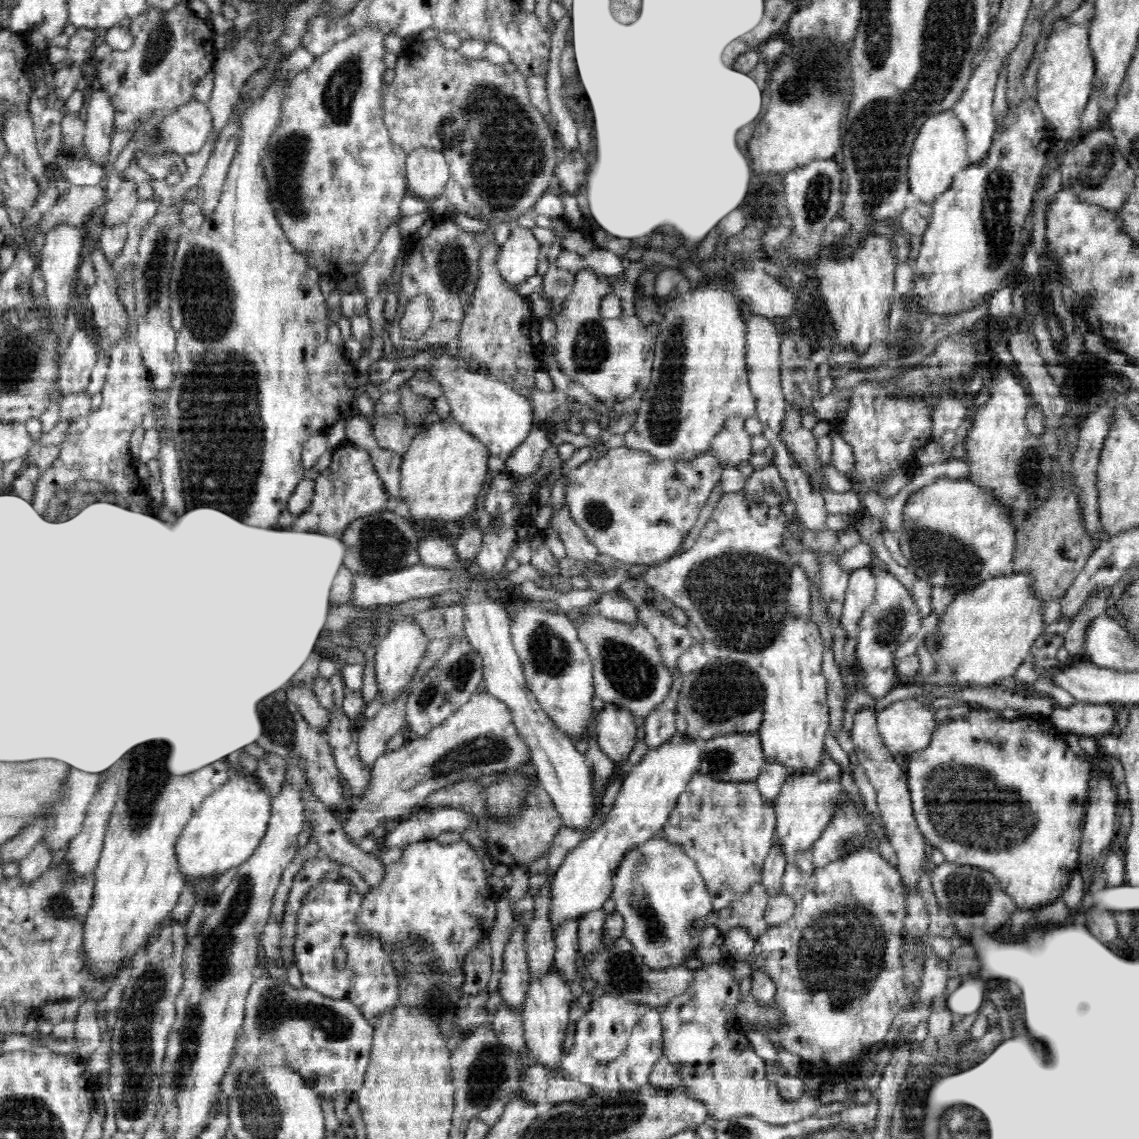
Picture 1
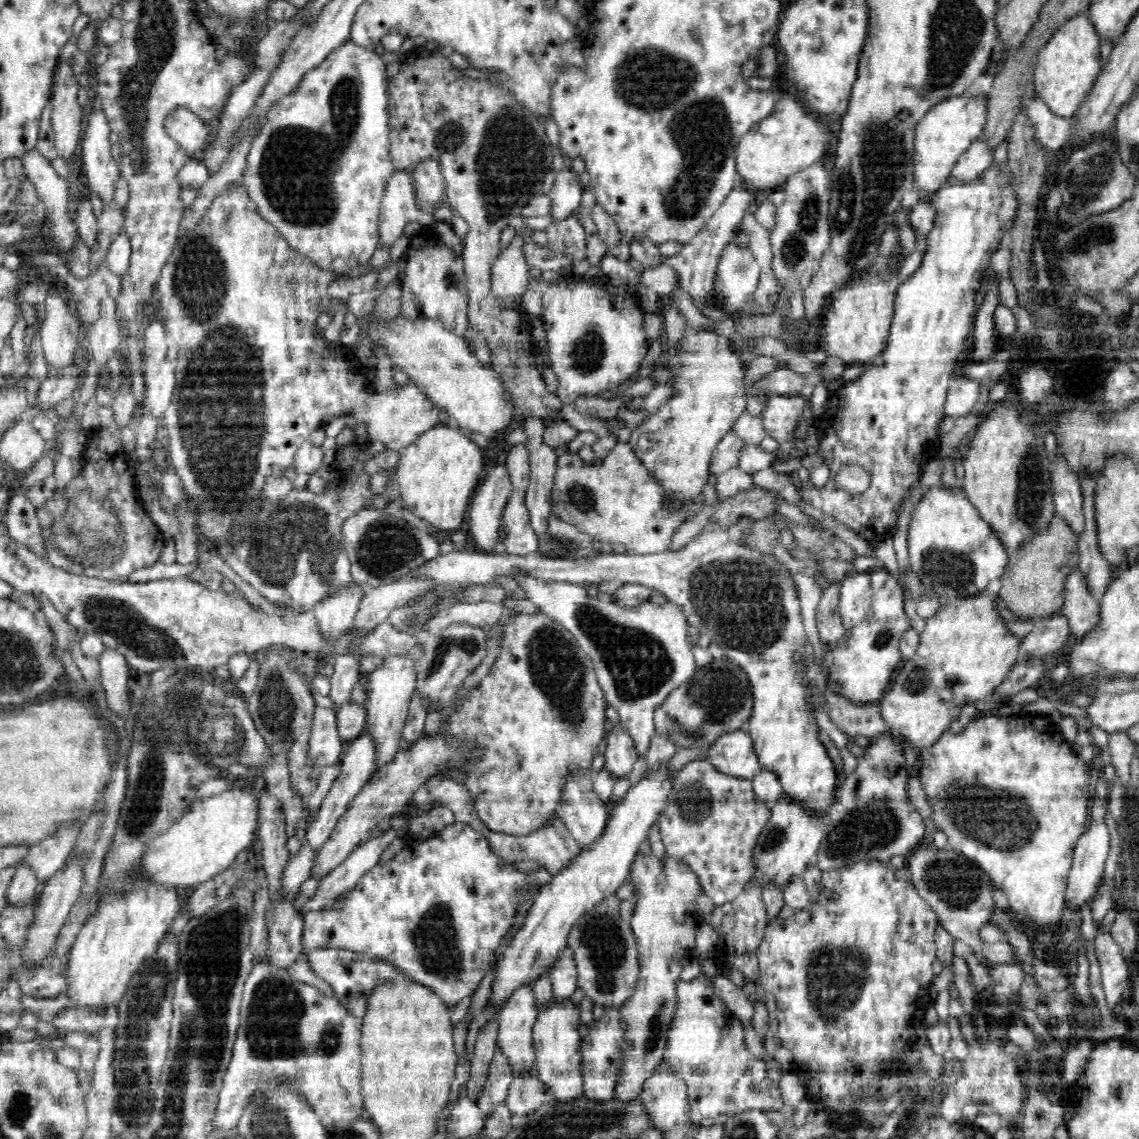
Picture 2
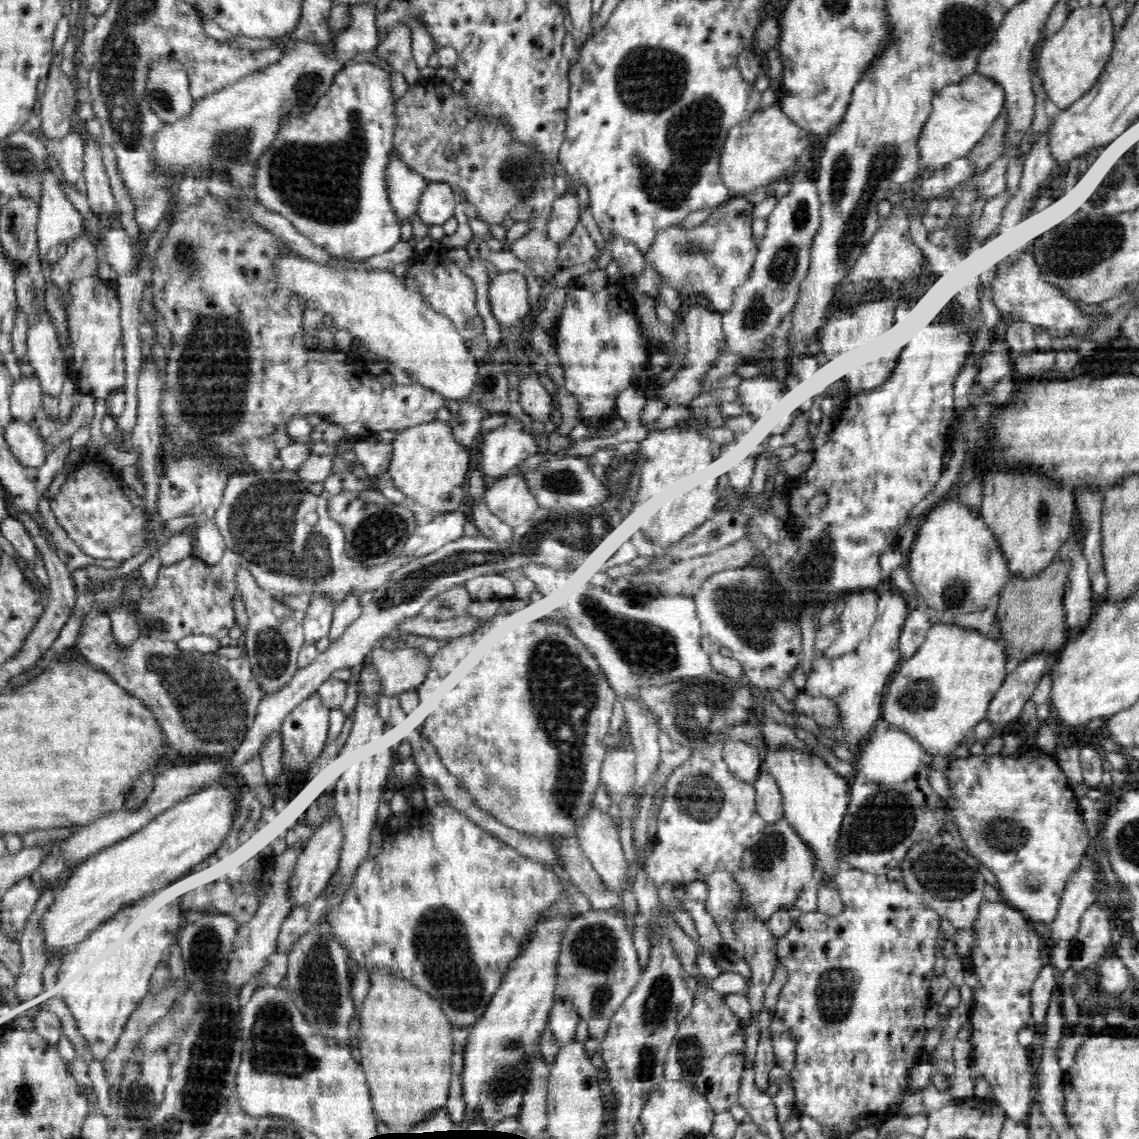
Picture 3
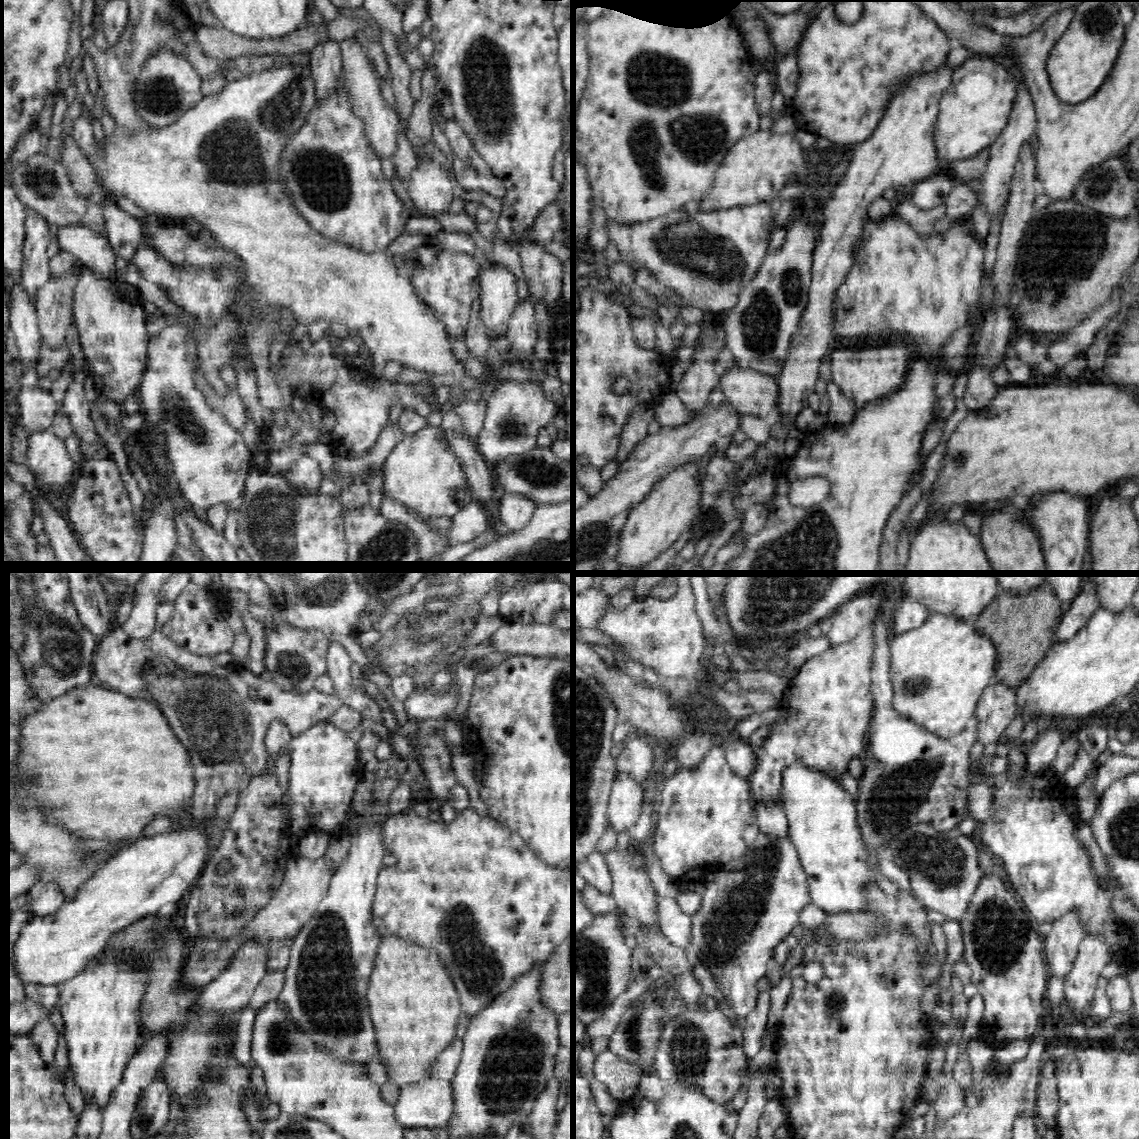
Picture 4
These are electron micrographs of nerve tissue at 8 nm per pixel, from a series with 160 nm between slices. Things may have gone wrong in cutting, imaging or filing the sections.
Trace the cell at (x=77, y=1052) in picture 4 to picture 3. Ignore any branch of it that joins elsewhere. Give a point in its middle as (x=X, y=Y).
(x=104, y=983)

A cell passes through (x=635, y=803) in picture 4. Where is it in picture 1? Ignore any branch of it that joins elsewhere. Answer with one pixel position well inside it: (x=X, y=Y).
(x=616, y=728)

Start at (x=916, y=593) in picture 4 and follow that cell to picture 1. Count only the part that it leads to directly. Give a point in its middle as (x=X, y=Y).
(x=955, y=536)

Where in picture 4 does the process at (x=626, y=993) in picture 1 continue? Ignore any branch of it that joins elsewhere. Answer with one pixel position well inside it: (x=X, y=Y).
(x=592, y=967)

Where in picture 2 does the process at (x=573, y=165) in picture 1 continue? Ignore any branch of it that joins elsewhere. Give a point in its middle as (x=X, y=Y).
(x=566, y=196)

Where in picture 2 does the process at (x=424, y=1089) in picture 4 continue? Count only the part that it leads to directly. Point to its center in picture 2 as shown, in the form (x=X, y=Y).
(x=468, y=1121)

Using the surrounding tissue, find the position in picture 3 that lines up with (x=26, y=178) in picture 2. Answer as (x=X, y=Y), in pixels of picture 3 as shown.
(x=16, y=152)

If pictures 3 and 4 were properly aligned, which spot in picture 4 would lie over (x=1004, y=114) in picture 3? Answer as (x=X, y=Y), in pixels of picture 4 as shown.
(x=1007, y=117)

